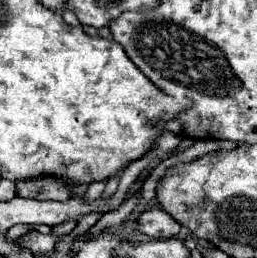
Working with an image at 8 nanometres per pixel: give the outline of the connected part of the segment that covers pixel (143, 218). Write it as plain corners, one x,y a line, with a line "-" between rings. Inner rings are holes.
149,206
137,220
139,230
153,238
173,238
179,234
181,226
163,208

